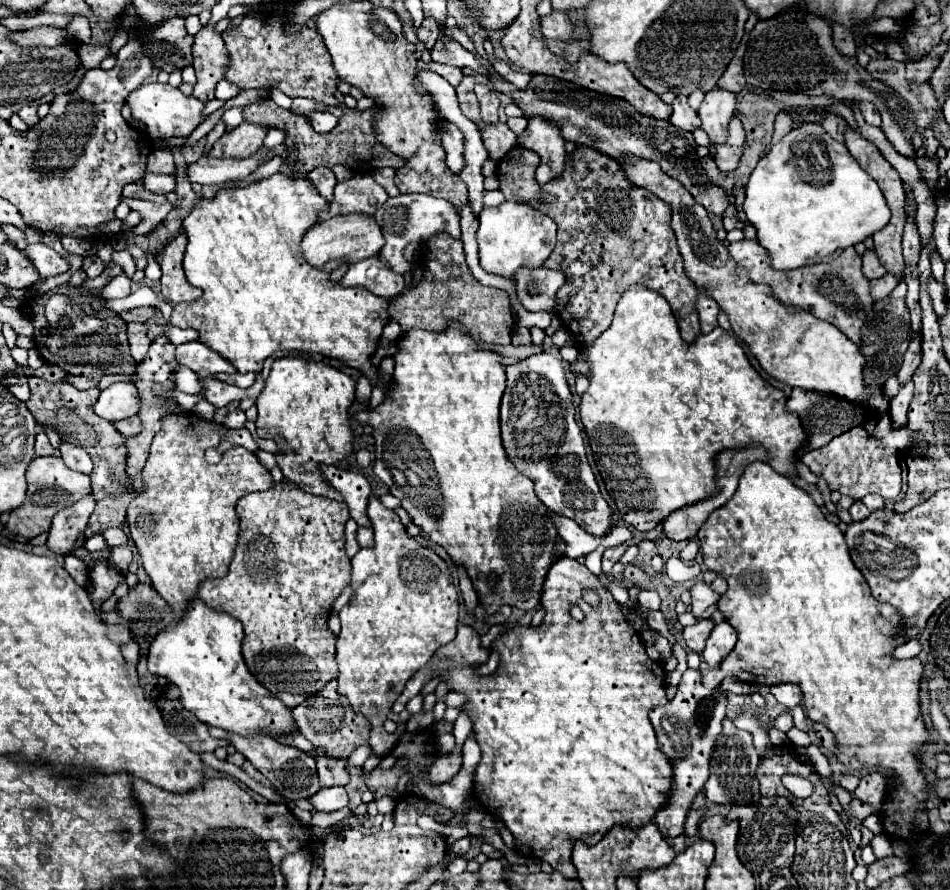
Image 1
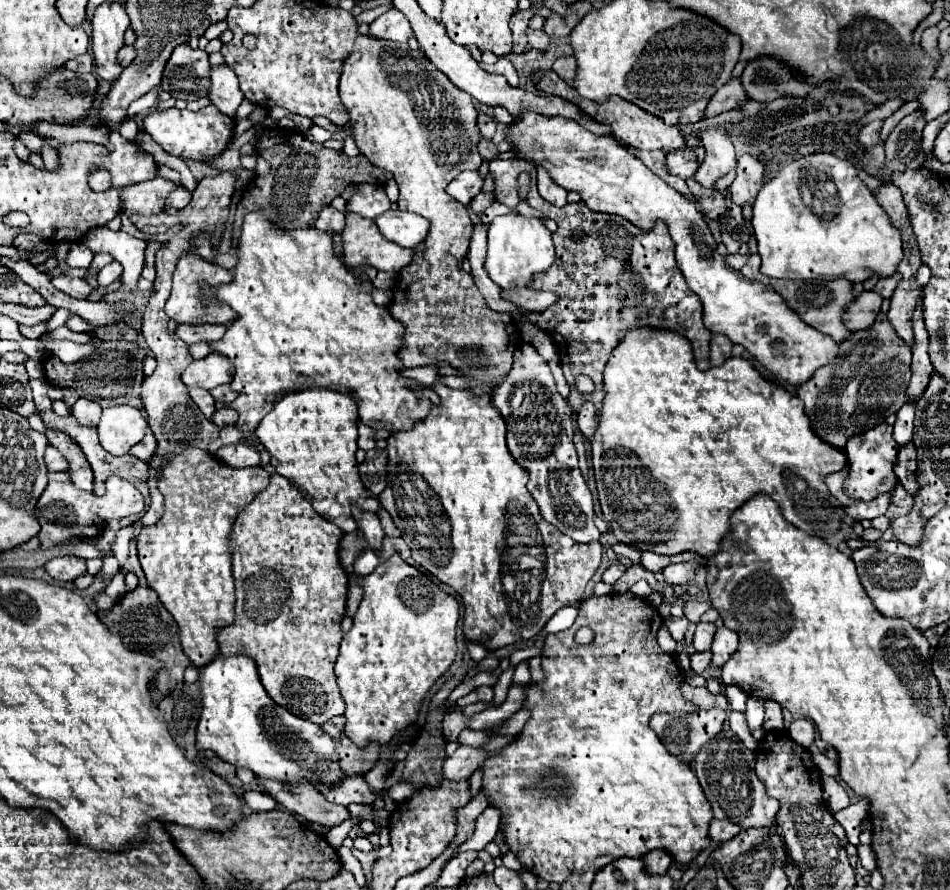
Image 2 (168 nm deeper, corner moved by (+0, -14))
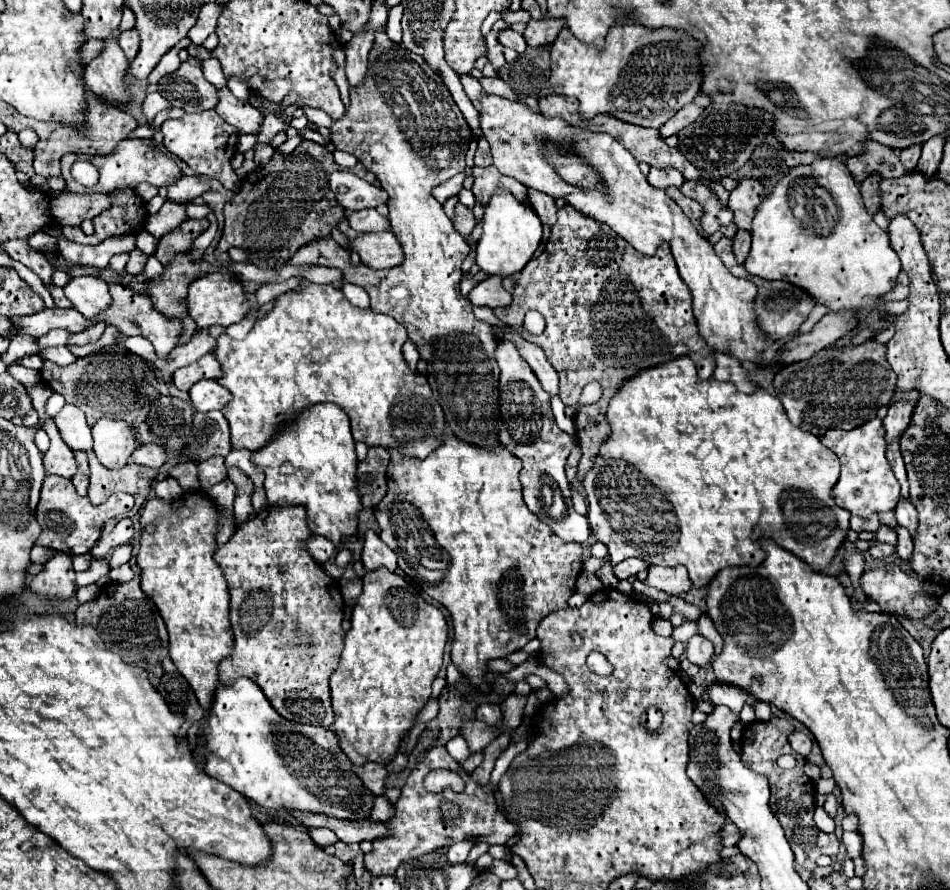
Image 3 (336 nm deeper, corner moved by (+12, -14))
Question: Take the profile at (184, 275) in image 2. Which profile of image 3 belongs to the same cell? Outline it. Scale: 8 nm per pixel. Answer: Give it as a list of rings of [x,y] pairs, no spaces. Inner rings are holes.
[[[206,274],[204,278],[198,278],[188,288],[188,312],[196,320],[198,328],[210,328],[210,326],[230,326],[240,322],[250,310],[250,304],[246,300],[244,288],[240,280],[234,274]]]

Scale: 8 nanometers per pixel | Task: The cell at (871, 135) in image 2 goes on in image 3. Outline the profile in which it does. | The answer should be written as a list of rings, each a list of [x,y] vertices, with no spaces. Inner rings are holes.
[[[872,140],[866,142],[864,154],[848,158],[846,166],[858,184],[864,182],[864,178],[870,174],[880,174],[882,178],[904,176],[904,168],[898,160],[898,154],[878,142],[872,142]]]

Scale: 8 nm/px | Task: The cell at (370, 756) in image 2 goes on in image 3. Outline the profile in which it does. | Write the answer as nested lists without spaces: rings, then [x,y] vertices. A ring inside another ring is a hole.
[[[368,762],[364,766],[354,766],[354,772],[360,776],[364,786],[370,788],[376,796],[382,796],[386,792],[386,784],[384,782],[388,778],[388,770],[382,764]]]

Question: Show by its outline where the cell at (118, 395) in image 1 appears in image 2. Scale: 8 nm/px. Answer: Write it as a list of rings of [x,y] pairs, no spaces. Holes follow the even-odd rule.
[[[122,404],[110,406],[102,410],[102,418],[98,422],[98,438],[100,444],[116,456],[128,454],[134,442],[140,442],[146,434],[148,422],[142,410]]]

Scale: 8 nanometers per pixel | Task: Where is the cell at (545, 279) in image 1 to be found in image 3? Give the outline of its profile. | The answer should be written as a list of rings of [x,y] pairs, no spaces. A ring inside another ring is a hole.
[[[488,278],[470,290],[468,300],[474,306],[486,306],[494,310],[498,306],[508,306],[512,296],[502,288],[502,278]]]

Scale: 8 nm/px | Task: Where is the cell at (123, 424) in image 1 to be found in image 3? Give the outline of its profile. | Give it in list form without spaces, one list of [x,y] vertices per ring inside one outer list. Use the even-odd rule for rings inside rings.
[[[148,444],[148,446],[140,446],[138,450],[134,450],[130,462],[134,464],[142,464],[142,466],[148,466],[148,468],[162,468],[166,464],[168,456],[164,452],[162,446],[156,446],[156,444]]]

